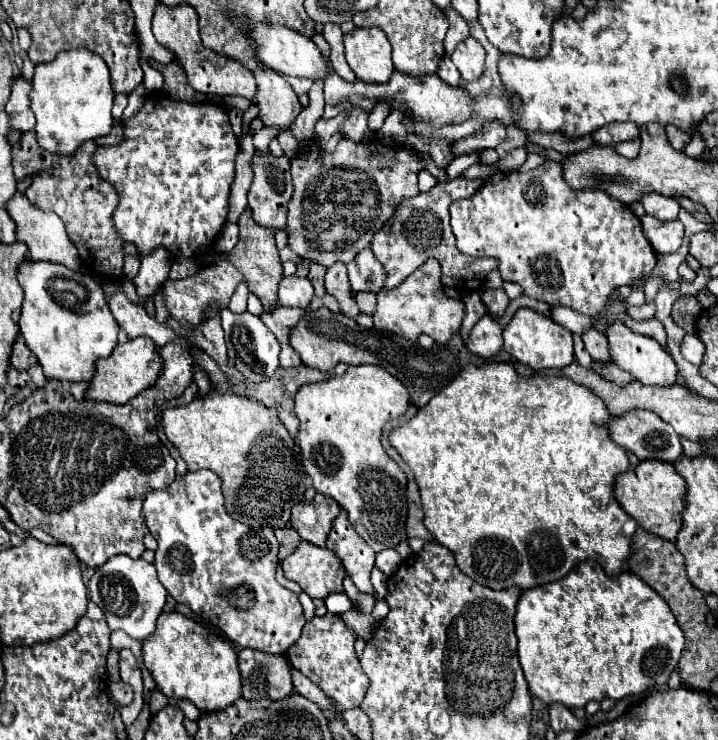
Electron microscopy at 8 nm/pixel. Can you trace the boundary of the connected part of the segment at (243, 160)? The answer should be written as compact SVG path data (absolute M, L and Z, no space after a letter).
M252 130L250 134L240 142L240 152L236 158L236 180L232 184L232 194L230 194L230 212L226 216L226 224L236 224L238 216L246 208L246 196L252 184L252 156L254 156L254 146L252 146Z

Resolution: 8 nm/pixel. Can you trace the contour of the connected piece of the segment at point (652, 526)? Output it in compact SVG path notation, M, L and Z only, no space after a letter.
M642 460L636 468L630 468L616 478L614 492L618 504L638 522L638 526L664 540L676 540L676 534L684 524L682 516L686 510L686 482L672 464L662 460Z

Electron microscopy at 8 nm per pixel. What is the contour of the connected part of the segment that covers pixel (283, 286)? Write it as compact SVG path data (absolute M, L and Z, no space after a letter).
M288 276L288 278L282 278L282 282L280 282L278 298L280 298L282 306L306 310L314 298L314 288L308 278Z

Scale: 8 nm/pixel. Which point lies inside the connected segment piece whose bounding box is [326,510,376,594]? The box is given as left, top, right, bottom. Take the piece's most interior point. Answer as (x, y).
(358, 559)

